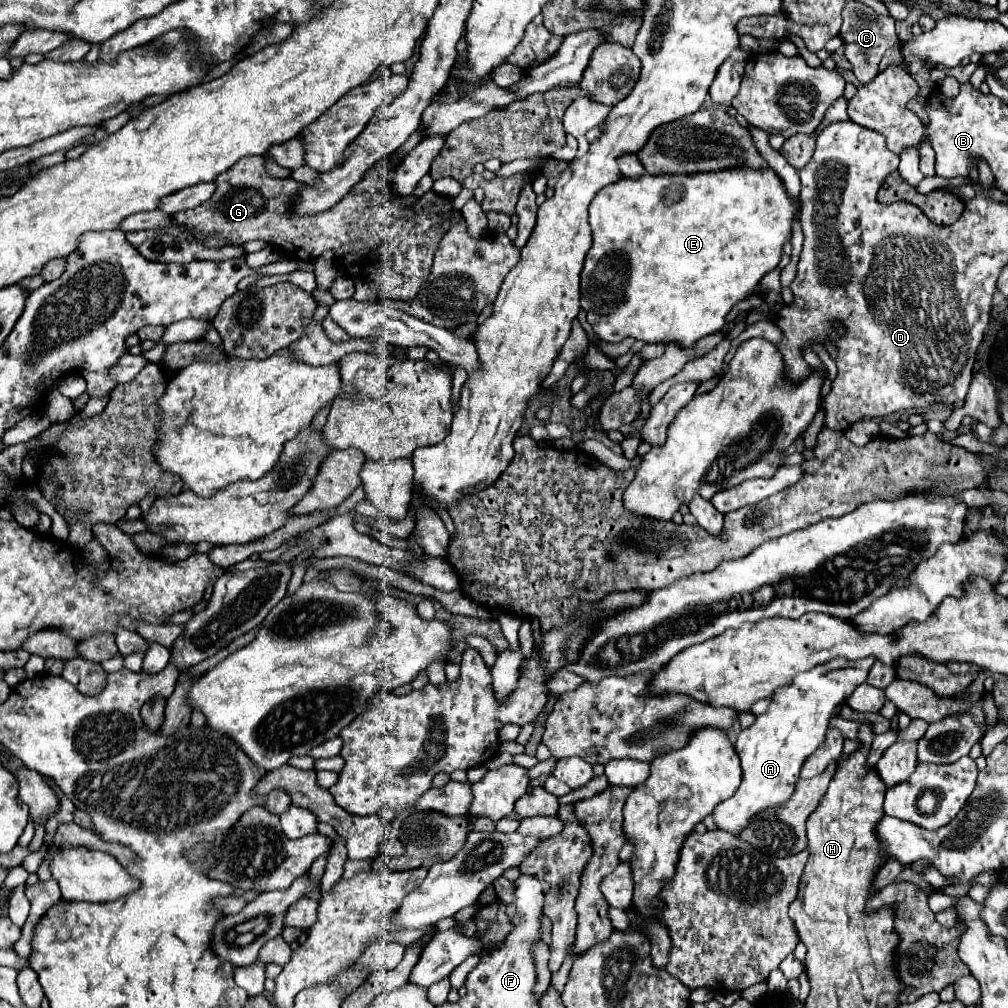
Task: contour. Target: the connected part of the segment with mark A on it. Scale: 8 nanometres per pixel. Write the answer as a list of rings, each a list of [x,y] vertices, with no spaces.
[[[834,658],[808,672],[800,672],[788,686],[772,692],[770,706],[764,714],[756,716],[756,722],[742,730],[736,738],[736,752],[742,766],[742,782],[736,792],[714,810],[714,822],[720,830],[738,834],[748,820],[760,810],[788,802],[794,784],[800,776],[800,768],[806,758],[824,742],[834,708],[862,684],[876,658],[844,660]]]

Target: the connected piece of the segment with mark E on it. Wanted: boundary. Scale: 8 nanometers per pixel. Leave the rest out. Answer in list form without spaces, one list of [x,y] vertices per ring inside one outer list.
[[[772,168],[768,170],[718,170],[716,174],[690,174],[690,176],[650,176],[638,180],[622,178],[616,184],[602,188],[590,204],[590,226],[592,226],[592,248],[586,254],[586,262],[580,274],[580,296],[582,296],[582,310],[586,312],[586,320],[592,326],[598,340],[606,344],[622,342],[624,338],[636,338],[646,344],[678,344],[682,348],[692,348],[700,338],[720,332],[724,326],[724,316],[730,308],[744,300],[758,284],[760,278],[778,266],[782,244],[790,240],[790,228],[794,222],[794,214],[798,208],[786,196],[780,178],[774,174]]]

